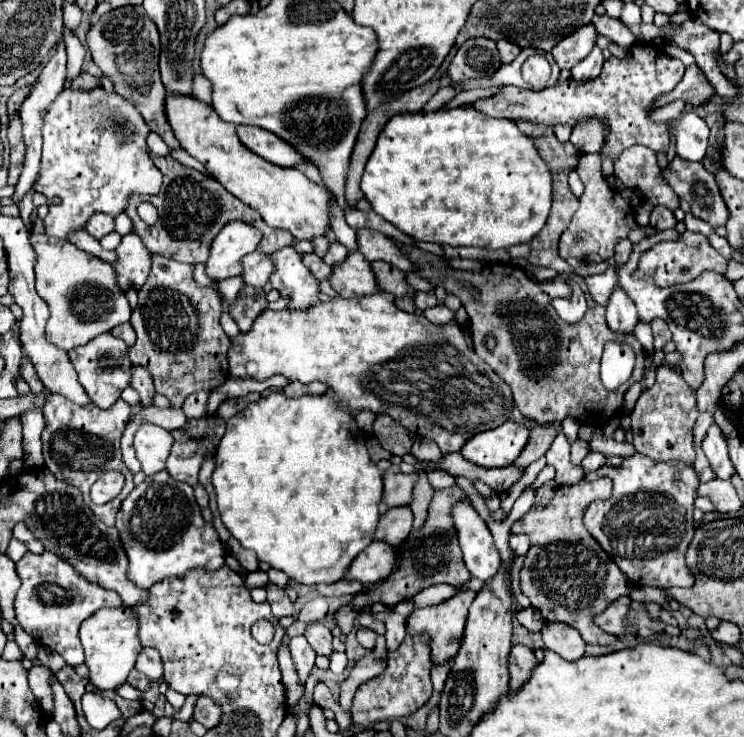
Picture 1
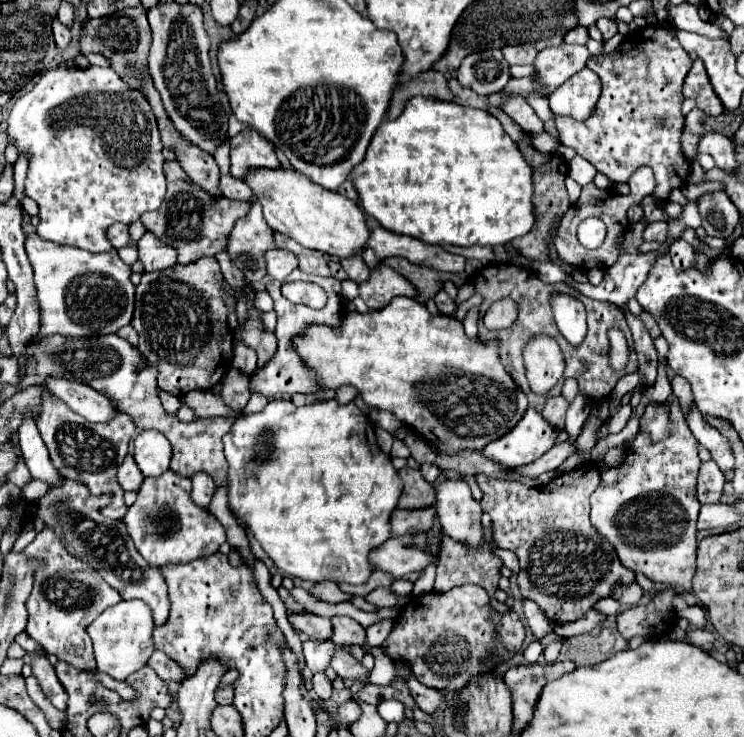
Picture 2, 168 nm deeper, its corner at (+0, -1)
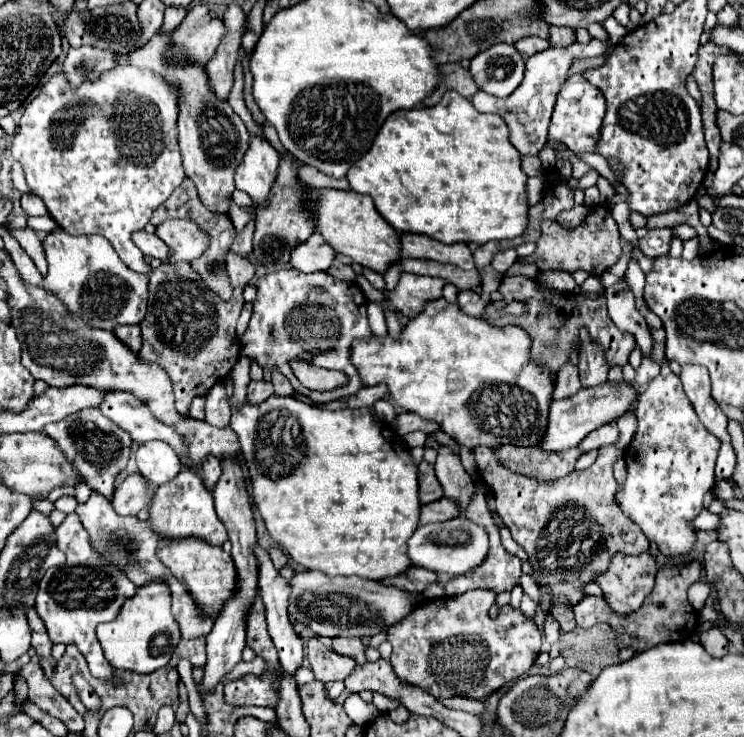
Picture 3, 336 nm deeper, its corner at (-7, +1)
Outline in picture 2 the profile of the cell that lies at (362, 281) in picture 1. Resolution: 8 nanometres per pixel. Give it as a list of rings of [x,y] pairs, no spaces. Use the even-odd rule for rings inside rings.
[[[380,265],[376,271],[372,271],[370,281],[360,285],[360,297],[366,301],[366,305],[376,311],[390,303],[394,297],[416,297],[418,289],[398,271],[392,271],[392,267]]]

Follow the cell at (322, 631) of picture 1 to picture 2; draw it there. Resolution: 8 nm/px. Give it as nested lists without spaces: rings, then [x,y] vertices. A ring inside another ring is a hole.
[[[336,651],[334,659],[332,659],[332,669],[342,679],[352,679],[352,681],[362,681],[370,673],[358,659],[354,659],[350,653],[344,653],[344,651]]]

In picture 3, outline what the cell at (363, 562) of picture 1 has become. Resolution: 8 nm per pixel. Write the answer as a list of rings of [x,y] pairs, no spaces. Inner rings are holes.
[[[455,517],[445,523],[431,523],[419,527],[407,541],[407,557],[413,567],[423,567],[433,573],[461,575],[477,567],[487,553],[487,531],[465,517]]]

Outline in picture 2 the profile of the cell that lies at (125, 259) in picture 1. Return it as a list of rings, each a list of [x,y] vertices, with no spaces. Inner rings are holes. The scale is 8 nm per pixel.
[[[148,231],[142,235],[142,239],[138,241],[138,253],[140,253],[140,261],[144,263],[144,271],[162,271],[166,267],[174,267],[174,263],[178,263],[174,253],[174,247],[162,243],[156,235],[150,235]]]

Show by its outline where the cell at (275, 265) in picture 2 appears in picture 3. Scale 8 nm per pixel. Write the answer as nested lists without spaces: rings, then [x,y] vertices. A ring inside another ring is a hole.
[[[311,235],[303,245],[297,245],[291,251],[289,265],[293,269],[299,269],[303,273],[313,273],[313,271],[325,271],[335,257],[335,251],[323,241],[321,235]]]

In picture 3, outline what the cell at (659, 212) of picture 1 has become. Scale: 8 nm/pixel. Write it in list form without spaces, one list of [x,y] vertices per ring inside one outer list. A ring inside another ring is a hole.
[[[649,229],[649,233],[639,239],[639,247],[647,257],[661,257],[669,251],[671,243],[671,229]]]

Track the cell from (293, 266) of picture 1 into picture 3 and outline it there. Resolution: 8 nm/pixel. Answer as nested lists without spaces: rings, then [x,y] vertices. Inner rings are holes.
[[[281,269],[269,273],[257,281],[253,317],[249,321],[249,329],[245,331],[245,335],[239,337],[241,353],[247,357],[255,357],[261,367],[277,365],[281,373],[289,379],[293,389],[301,395],[307,395],[309,399],[321,399],[321,403],[325,403],[331,399],[353,395],[363,385],[357,377],[357,369],[353,369],[349,361],[349,345],[353,339],[363,339],[371,335],[367,315],[361,315],[365,303],[367,299],[357,283],[339,281],[323,271],[301,273],[297,269]],[[315,287],[323,287],[325,293],[315,293]],[[295,357],[311,361],[319,367],[341,371],[349,377],[349,381],[331,391],[311,391],[295,379],[293,371],[287,365],[289,359]]]

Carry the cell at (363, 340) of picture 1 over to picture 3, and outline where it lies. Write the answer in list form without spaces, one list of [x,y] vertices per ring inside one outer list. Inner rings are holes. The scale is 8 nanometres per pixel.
[[[441,297],[425,303],[423,311],[409,319],[409,323],[401,329],[399,339],[393,339],[391,335],[371,335],[367,339],[353,341],[349,359],[363,385],[385,383],[389,397],[395,399],[399,407],[439,423],[441,431],[463,447],[473,449],[477,445],[493,447],[507,443],[531,447],[539,441],[541,429],[545,429],[553,381],[547,369],[529,365],[529,345],[529,335],[517,325],[491,327],[483,319],[461,313],[455,303],[447,303]]]

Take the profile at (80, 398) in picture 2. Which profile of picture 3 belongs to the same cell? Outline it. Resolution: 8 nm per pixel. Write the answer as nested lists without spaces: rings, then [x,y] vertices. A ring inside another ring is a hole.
[[[111,391],[103,395],[103,401],[97,405],[97,409],[109,417],[113,423],[117,423],[121,429],[125,429],[133,441],[147,443],[151,439],[167,441],[183,461],[189,463],[185,457],[185,443],[173,429],[165,427],[165,423],[157,421],[141,401],[137,401],[131,393],[125,391]]]

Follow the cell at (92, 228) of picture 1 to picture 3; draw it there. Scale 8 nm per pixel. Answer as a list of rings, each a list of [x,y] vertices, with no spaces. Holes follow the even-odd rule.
[[[135,231],[133,235],[133,243],[149,257],[157,257],[161,261],[165,261],[165,257],[169,257],[169,249],[167,245],[157,237],[157,235],[149,235],[147,231]]]

